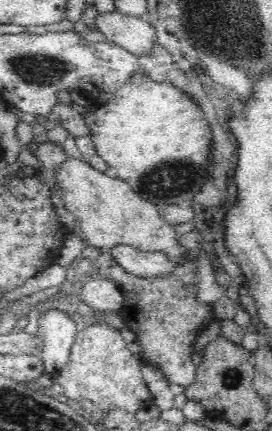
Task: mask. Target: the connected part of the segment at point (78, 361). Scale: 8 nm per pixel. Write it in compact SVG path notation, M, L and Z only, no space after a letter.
M105 322L81 326L71 345L69 359L60 369L55 382L63 388L65 399L90 400L99 410L127 410L134 415L155 406L142 374L143 360L127 348L121 332Z

